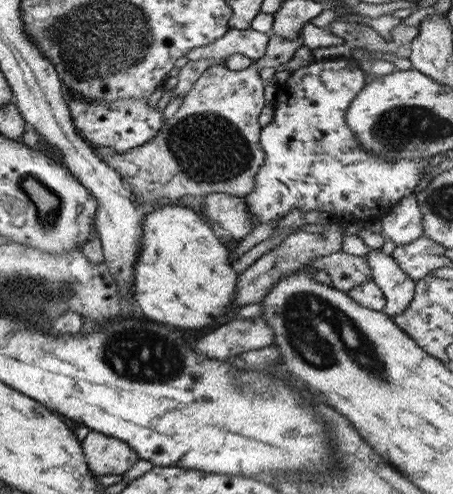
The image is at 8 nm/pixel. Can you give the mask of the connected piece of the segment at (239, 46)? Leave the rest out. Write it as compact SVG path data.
M231 28L216 41L189 49L184 55L190 61L207 58L211 65L219 64L220 60L235 53L256 61L265 54L268 40L269 37L265 34L252 29L235 30Z

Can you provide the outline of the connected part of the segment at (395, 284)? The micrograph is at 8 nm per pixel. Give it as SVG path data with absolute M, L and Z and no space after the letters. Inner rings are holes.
M377 249L374 252L367 250L363 258L371 272L371 280L385 298L382 313L389 318L403 313L411 303L416 281L402 272L390 255L378 252Z

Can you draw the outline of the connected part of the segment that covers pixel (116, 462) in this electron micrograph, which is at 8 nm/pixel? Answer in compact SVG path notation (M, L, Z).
M89 430L80 443L87 470L94 476L123 475L139 459L123 441L101 432Z

